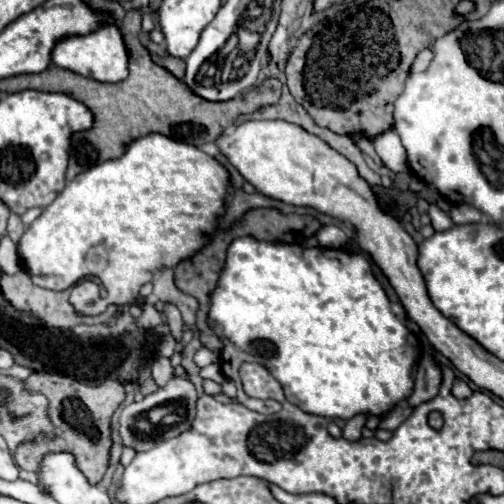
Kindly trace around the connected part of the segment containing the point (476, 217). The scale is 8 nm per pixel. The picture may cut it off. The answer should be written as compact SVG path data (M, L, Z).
M458 204L452 208L452 222L454 224L478 224L480 220L482 220L482 214L468 204Z

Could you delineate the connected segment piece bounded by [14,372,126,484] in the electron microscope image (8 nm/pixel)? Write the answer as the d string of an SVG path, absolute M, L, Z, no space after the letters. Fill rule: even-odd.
M34 372L24 380L26 388L30 392L42 392L48 398L48 418L54 424L56 438L44 438L38 436L32 442L22 442L16 452L16 464L24 470L38 470L38 460L46 452L56 452L56 450L66 450L76 456L78 468L84 472L90 484L98 484L110 464L110 446L112 446L112 424L110 418L118 410L118 406L124 402L126 392L124 386L118 380L104 380L98 386L86 386L78 382L76 378L62 376L62 374L50 374L50 372ZM58 404L62 406L60 418L74 430L72 436L58 436Z

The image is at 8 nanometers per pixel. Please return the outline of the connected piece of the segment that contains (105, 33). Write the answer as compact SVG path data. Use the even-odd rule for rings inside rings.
M104 24L84 36L68 36L58 40L52 50L52 62L60 68L94 78L98 82L120 82L128 76L128 54L122 42L122 34L114 24Z

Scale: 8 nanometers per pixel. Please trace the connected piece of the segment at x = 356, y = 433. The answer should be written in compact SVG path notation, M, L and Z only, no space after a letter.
M356 414L356 416L352 416L350 420L346 420L344 430L342 430L342 436L346 440L356 442L362 436L362 426L366 424L366 420L368 420L368 414Z

